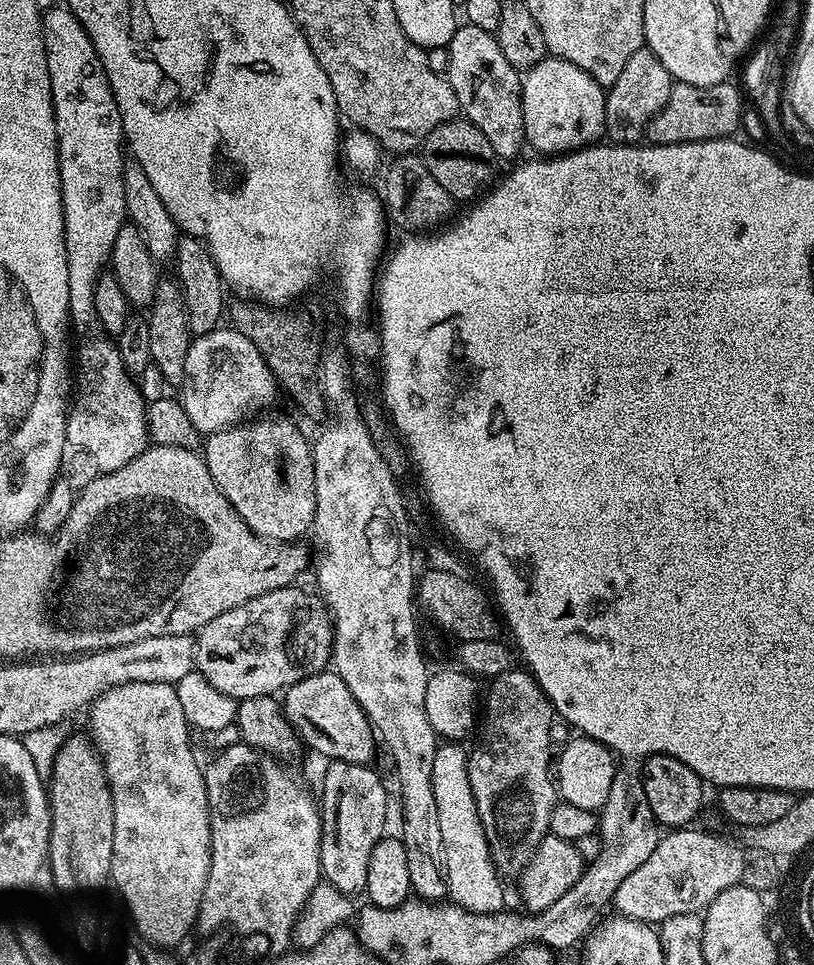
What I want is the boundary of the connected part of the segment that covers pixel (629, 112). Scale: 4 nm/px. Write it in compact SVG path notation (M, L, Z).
M640 48L622 66L622 74L618 82L607 89L604 101L606 102L606 122L604 130L607 139L613 144L634 144L645 135L649 122L662 110L666 98L670 98L670 90L674 81L666 66L649 50Z

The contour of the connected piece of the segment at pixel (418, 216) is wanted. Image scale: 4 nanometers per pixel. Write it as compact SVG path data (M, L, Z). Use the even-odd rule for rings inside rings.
M400 154L393 160L396 161L388 169L383 169L384 181L381 182L380 188L378 187L378 195L384 205L387 219L391 223L393 220L400 228L408 228L404 230L432 230L443 225L453 215L452 195L442 190L442 185L432 177L430 170L426 170L419 155Z

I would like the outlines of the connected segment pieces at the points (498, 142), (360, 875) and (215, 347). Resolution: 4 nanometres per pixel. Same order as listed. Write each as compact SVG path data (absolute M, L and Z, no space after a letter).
M467 22L456 29L454 38L448 43L449 66L447 78L460 103L463 119L469 120L482 134L498 158L521 155L520 147L525 147L524 115L522 114L521 73L516 71L506 57L502 55L502 46L498 46L495 35Z
M332 760L324 772L324 800L322 796L322 819L324 833L320 836L320 870L323 879L349 898L355 897L355 892L363 893L368 887L370 874L370 854L374 854L374 846L384 839L386 829L384 823L388 820L388 792L375 772L375 767L354 762Z
M227 327L193 337L184 364L180 401L191 424L208 436L241 423L248 412L266 407L278 393L276 378L261 351L235 327Z

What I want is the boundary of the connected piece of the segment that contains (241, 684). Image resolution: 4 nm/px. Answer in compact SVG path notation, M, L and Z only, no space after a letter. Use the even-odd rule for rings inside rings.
M300 586L270 590L226 614L218 614L195 633L195 671L237 700L276 696L294 682L323 672L332 658L328 606L319 595L304 596Z

